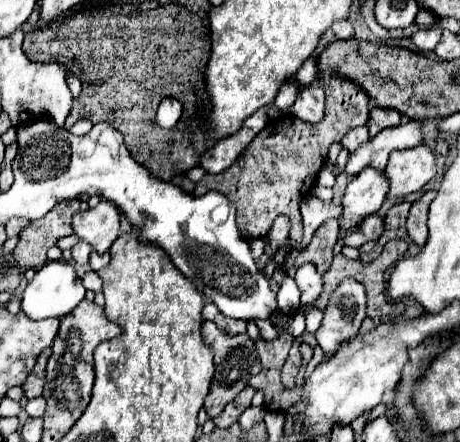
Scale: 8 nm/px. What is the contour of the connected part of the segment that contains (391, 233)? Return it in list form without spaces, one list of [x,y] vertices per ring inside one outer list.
[[[403,201],[403,203],[397,203],[389,209],[389,213],[385,217],[385,231],[379,237],[377,245],[385,245],[389,239],[409,239],[409,235],[405,231],[405,221],[407,221],[409,207],[411,207],[411,203]]]

